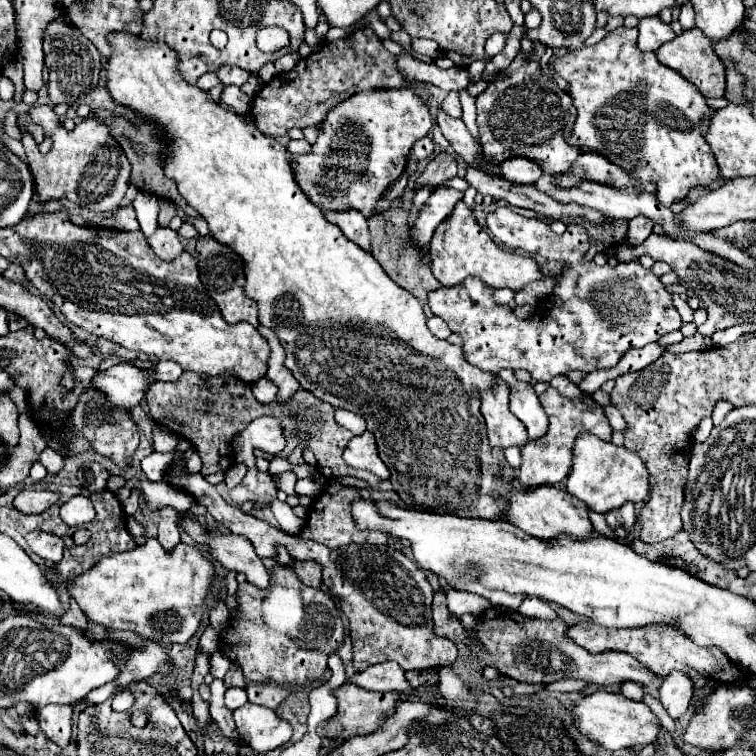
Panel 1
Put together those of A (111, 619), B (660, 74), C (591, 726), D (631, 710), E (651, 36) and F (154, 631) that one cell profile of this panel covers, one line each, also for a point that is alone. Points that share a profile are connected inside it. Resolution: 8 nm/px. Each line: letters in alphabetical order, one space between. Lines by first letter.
A F
B
C D
E

